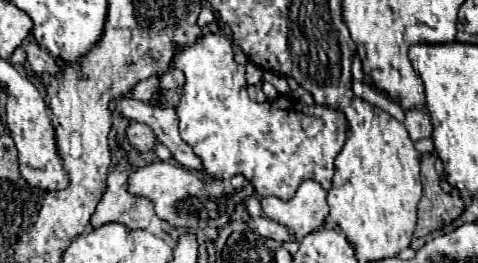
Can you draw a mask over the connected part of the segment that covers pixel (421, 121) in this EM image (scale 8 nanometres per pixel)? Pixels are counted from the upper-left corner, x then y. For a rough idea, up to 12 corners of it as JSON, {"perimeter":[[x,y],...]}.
{"perimeter":[[408,110],[406,126],[412,142],[432,136],[428,112]]}

